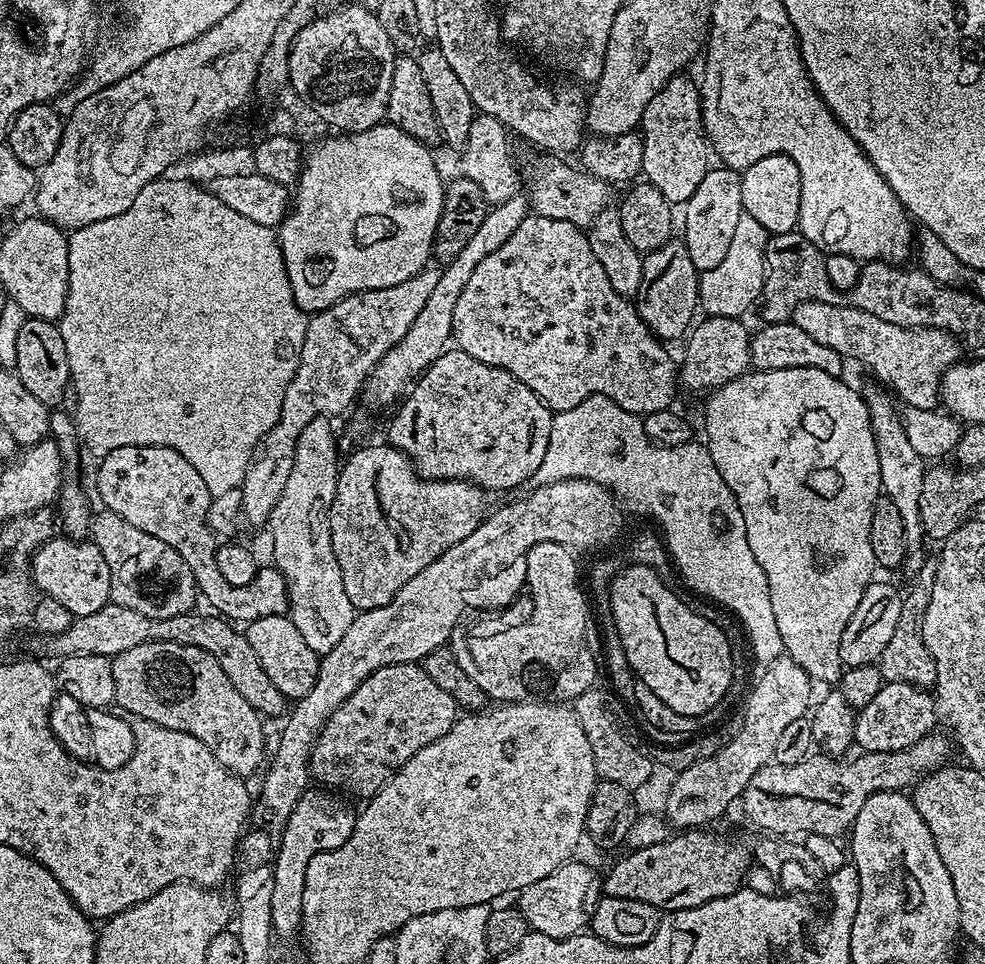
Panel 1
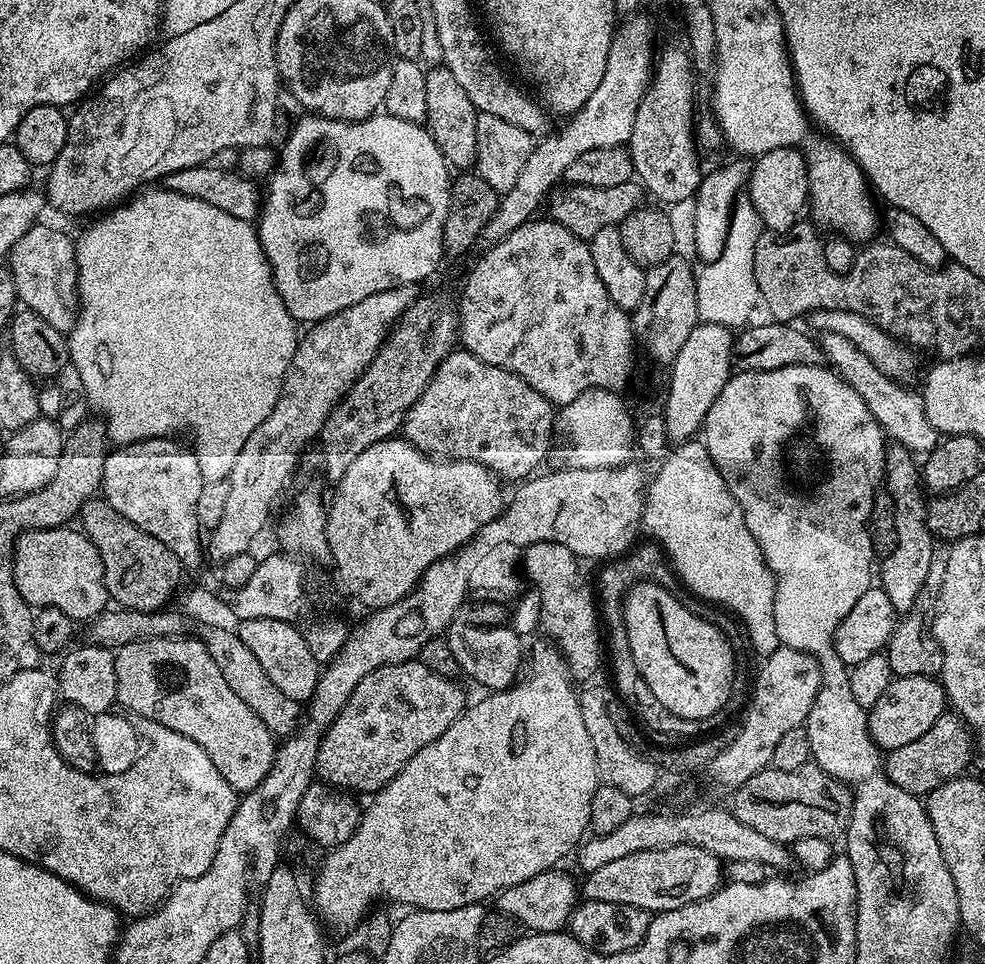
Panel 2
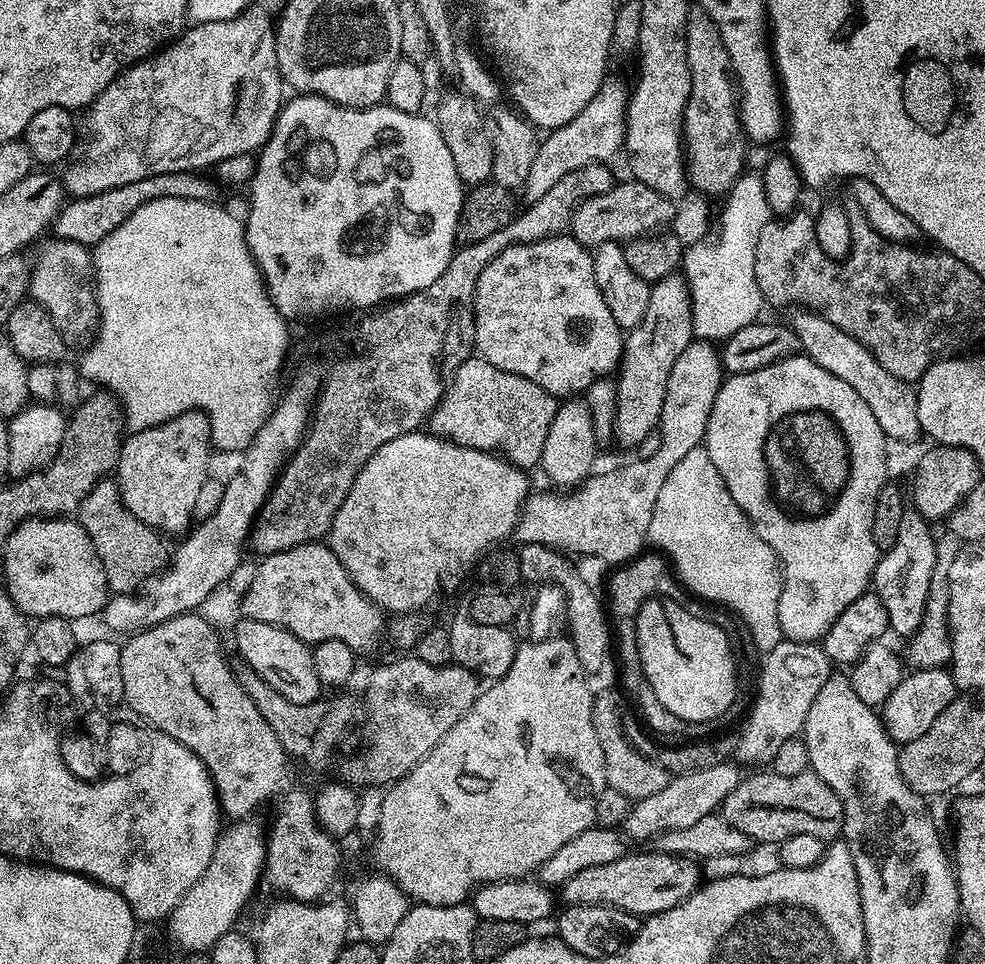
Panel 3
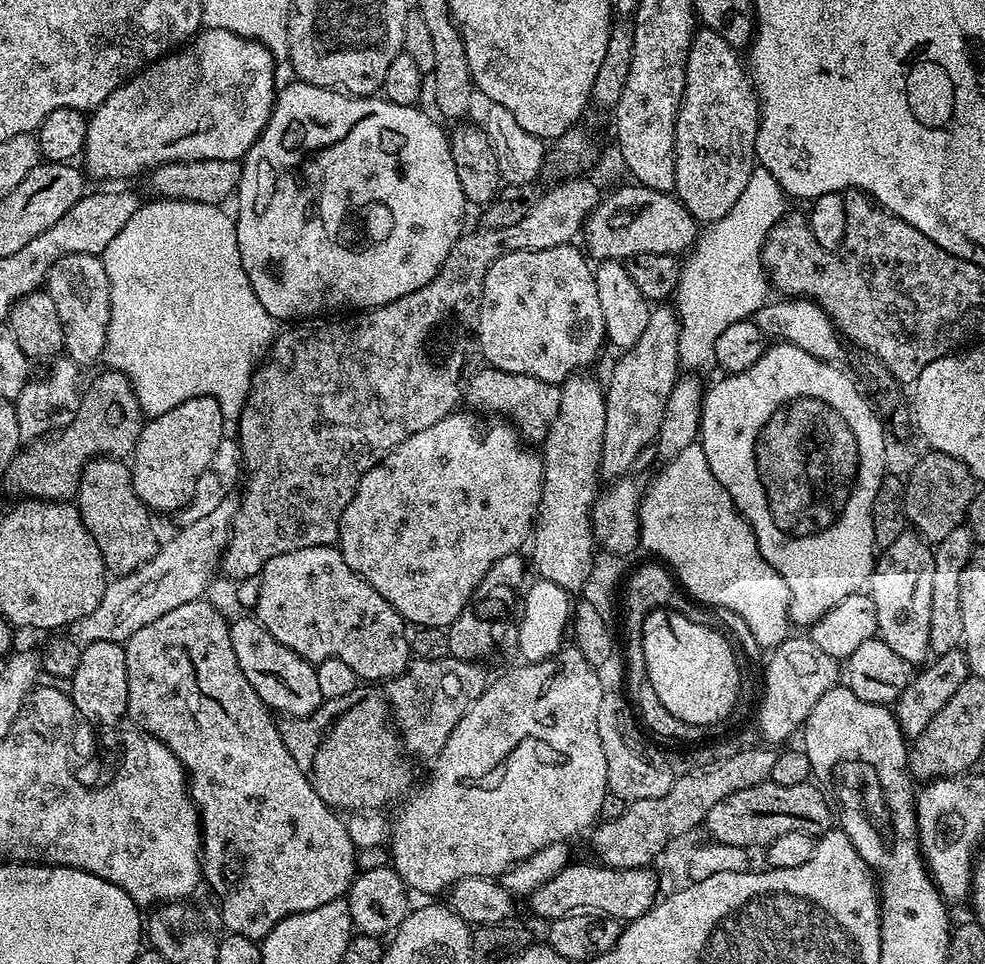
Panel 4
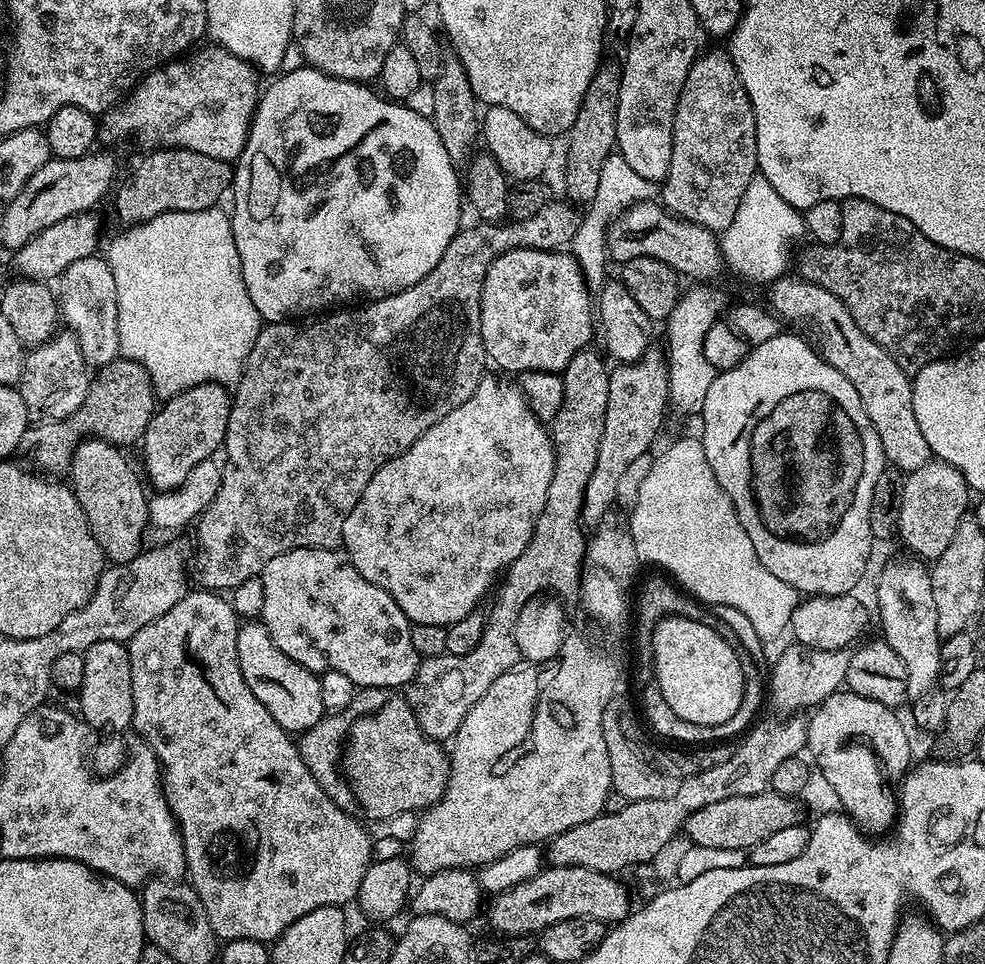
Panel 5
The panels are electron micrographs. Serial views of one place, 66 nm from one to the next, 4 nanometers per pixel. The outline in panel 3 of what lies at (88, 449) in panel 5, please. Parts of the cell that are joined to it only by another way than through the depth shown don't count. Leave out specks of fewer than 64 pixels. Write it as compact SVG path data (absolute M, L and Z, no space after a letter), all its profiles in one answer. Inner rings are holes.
M101 478L99 482L82 498L78 519L82 530L90 534L98 558L106 570L106 582L116 594L131 594L151 576L164 571L169 559L170 548L163 544L161 533L146 522L134 518L122 502L120 488L112 478Z

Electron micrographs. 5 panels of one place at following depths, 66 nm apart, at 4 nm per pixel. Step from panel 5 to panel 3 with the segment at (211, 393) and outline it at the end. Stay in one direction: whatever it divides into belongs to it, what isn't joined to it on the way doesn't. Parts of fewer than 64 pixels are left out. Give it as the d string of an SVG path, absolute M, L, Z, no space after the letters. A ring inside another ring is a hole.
M183 412L170 422L162 422L153 428L125 435L120 446L120 461L114 469L114 479L120 488L122 502L134 518L146 522L157 532L180 532L184 534L193 527L198 493L202 491L205 480L209 479L208 459L214 453L210 422L204 412Z

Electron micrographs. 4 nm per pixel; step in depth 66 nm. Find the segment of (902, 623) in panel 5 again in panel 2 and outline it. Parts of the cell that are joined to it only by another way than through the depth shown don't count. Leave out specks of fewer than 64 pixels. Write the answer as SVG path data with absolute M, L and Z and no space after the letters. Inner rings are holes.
M893 443L887 449L884 458L884 479L886 490L890 498L894 498L894 522L898 525L898 542L894 550L888 556L883 557L882 563L878 568L878 584L883 588L886 598L896 607L897 613L903 614L916 606L916 599L926 582L926 574L930 571L930 554L934 537L928 528L928 500L926 499L925 489L922 487L922 472L918 467L917 457L902 445Z

